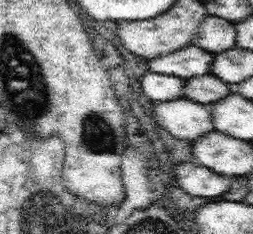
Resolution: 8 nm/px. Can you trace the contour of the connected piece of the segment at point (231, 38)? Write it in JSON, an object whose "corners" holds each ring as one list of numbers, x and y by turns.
{"corners":[[205,16,201,22,197,36,193,36,193,44,201,46,207,52,223,52,235,46,235,26,229,20,221,20,217,16]]}

